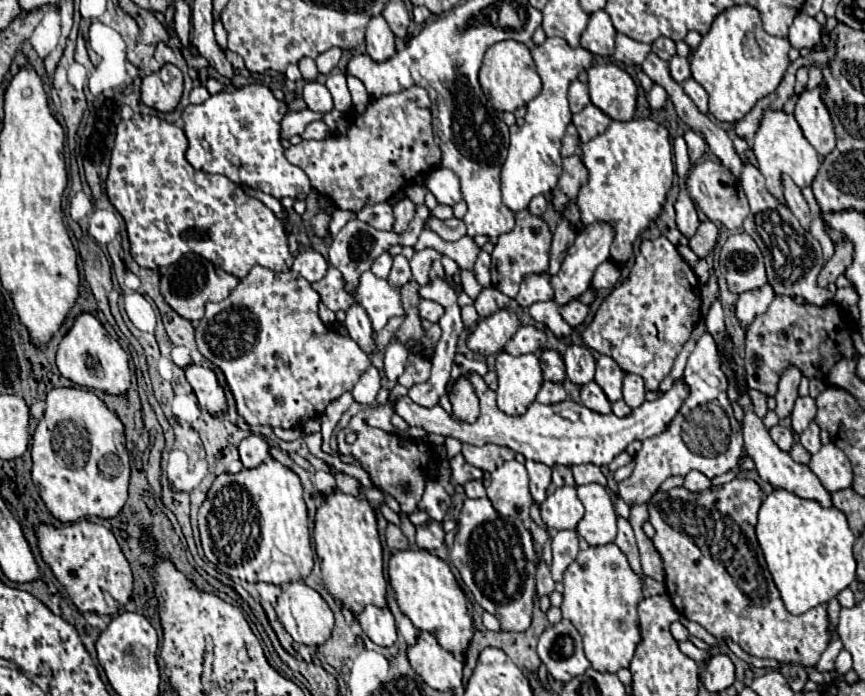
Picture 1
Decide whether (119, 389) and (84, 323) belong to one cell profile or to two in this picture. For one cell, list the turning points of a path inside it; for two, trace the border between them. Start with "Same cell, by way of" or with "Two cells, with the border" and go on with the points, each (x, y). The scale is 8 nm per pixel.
Same cell, by way of (109, 373)

